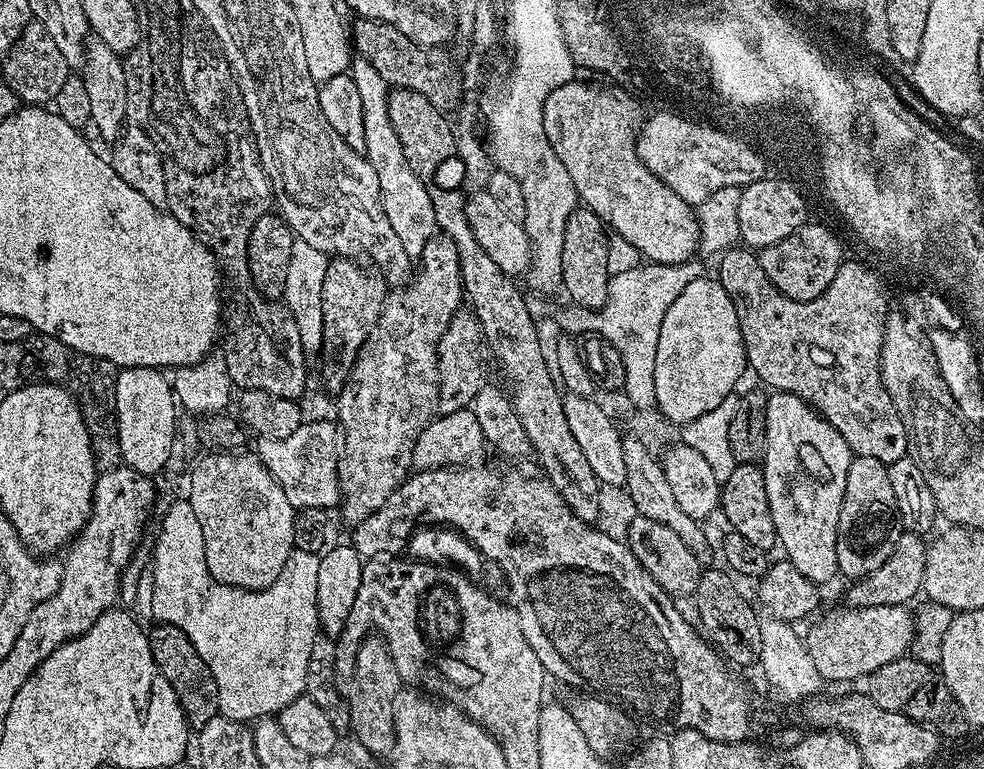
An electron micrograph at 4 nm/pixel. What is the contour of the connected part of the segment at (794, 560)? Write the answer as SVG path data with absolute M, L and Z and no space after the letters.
M773 391L768 398L766 406L766 450L762 467L764 469L764 477L766 478L766 498L770 498L770 514L774 514L774 526L776 527L776 538L779 547L784 547L783 555L798 570L802 570L802 574L806 574L806 578L813 580L815 584L824 586L833 575L837 575L836 566L836 535L838 534L838 514L842 510L842 494L846 494L846 473L850 471L850 462L853 454L850 446L846 446L846 438L842 438L842 434L838 434L838 430L834 430L834 426L830 426L830 422L822 419L806 401L798 398L789 392Z

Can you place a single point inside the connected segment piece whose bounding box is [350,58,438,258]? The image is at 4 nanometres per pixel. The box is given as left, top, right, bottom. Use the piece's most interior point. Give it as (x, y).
(407, 201)

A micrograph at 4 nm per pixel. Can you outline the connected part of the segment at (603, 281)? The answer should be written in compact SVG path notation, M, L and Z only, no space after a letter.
M577 206L566 222L566 235L562 238L562 288L568 291L573 305L598 310L608 297L607 250L609 229L600 215L589 208Z

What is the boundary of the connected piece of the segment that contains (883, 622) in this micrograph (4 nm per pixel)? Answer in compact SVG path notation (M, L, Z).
M902 604L877 608L844 606L841 612L822 617L806 632L808 653L814 660L814 670L818 670L821 681L866 678L878 670L878 666L886 666L886 662L909 655L912 640L916 637L916 622L913 613L908 613L908 610Z

